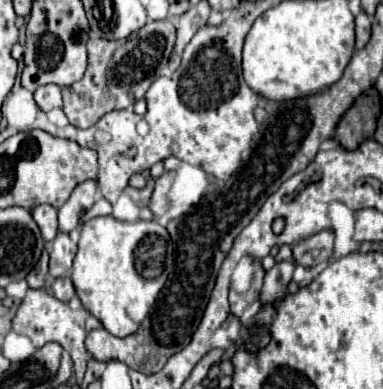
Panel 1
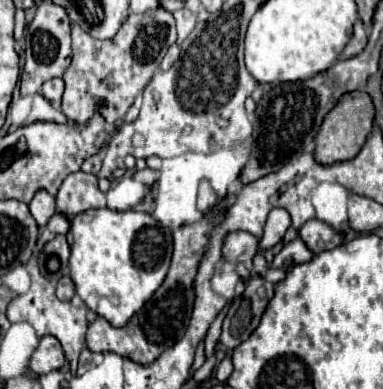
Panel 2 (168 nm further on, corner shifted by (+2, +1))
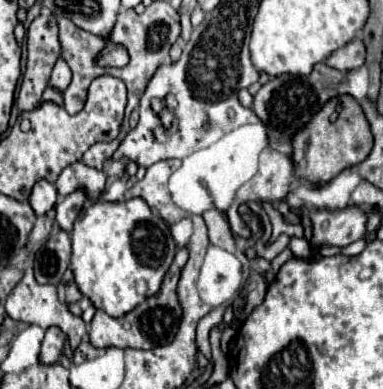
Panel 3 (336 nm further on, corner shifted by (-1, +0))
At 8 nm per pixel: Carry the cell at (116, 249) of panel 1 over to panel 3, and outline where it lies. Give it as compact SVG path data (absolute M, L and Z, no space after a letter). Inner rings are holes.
M142 200L94 202L76 218L72 238L72 272L84 296L114 318L134 310L144 298L160 290L162 278L174 260L176 244L168 224Z

